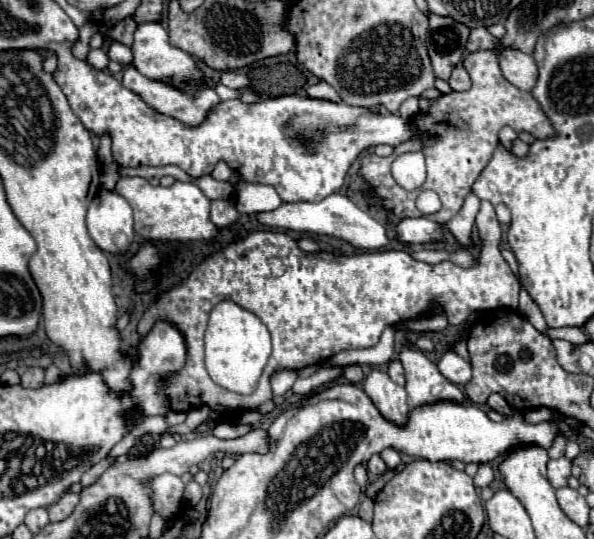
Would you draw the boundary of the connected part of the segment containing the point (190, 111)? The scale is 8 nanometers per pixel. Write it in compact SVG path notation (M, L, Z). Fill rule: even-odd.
M132 65L124 69L122 85L134 91L148 107L154 107L154 111L170 115L180 123L186 123L186 127L198 127L198 123L206 119L206 111L220 103L220 97L212 87L202 87L196 97L188 97L170 85L146 79Z

